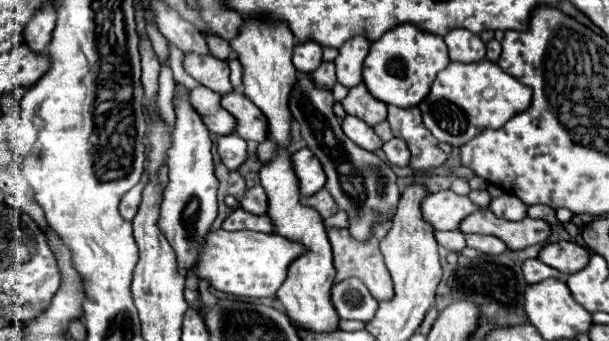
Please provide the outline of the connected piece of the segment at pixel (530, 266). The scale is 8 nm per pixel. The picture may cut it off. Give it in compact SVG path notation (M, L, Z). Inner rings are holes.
M526 259L526 261L522 263L522 273L524 273L524 279L526 279L528 283L538 283L538 281L548 279L548 277L562 277L556 269L544 265L544 263L538 261L538 259Z

